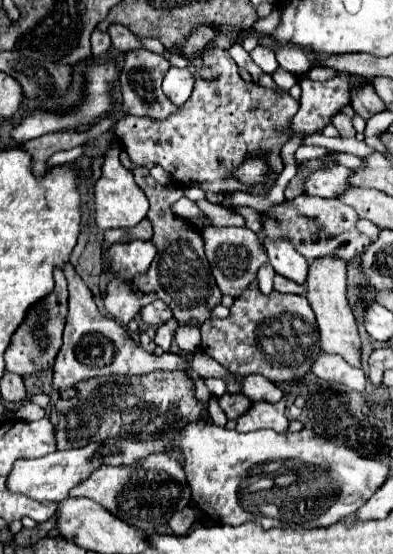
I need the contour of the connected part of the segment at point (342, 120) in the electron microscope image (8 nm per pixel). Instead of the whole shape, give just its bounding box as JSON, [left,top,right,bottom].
[331,112,355,138]

